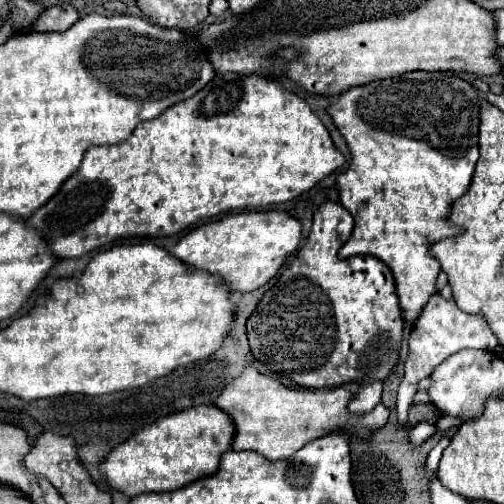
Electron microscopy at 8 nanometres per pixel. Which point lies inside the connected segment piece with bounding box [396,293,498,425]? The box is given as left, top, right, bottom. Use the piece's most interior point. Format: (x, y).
(442, 330)

